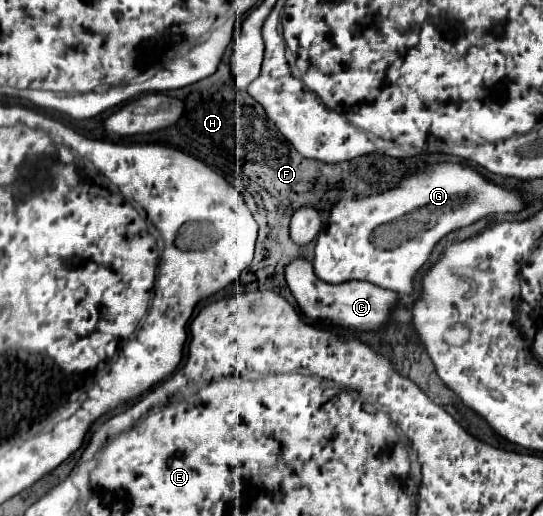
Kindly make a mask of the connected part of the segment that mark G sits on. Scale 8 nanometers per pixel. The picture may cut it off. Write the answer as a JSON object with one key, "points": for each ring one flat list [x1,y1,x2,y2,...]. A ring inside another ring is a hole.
{"points":[[437,163,423,173,405,177,397,189,383,191,363,199,343,199,331,209,331,217,315,243,315,275,327,283,343,283,351,279,369,281,383,289,391,289,409,295,413,289,415,273,427,263,433,247,453,229,465,227,489,213,515,213,523,209,523,201,517,191,507,191,467,165]]}

